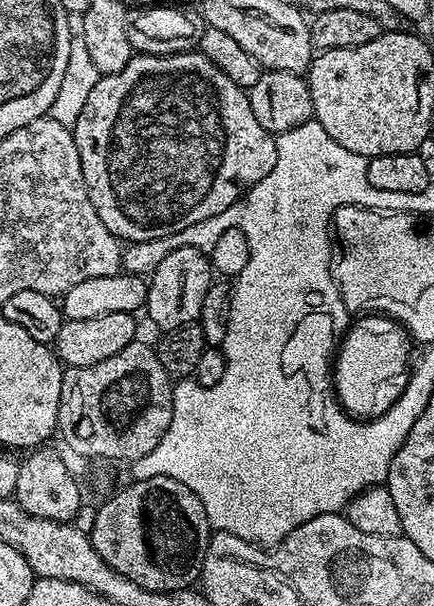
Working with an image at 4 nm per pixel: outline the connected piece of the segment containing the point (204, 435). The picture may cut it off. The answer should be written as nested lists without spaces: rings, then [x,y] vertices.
[[[311,120],[277,135],[276,164],[272,164],[272,172],[224,212],[168,236],[129,243],[121,251],[121,269],[125,273],[149,276],[177,248],[191,246],[210,251],[229,226],[238,226],[248,236],[248,264],[233,279],[230,315],[220,347],[226,357],[224,380],[212,388],[186,380],[175,381],[168,432],[164,432],[160,444],[148,456],[129,463],[128,470],[137,480],[152,476],[180,480],[180,484],[196,492],[215,531],[223,530],[263,548],[278,547],[300,524],[316,516],[345,511],[362,491],[383,485],[396,452],[418,419],[417,413],[407,412],[404,416],[383,418],[377,425],[352,424],[330,402],[326,358],[330,358],[334,334],[338,334],[338,326],[346,318],[342,318],[342,310],[332,308],[332,287],[324,265],[326,245],[320,231],[326,226],[326,214],[330,214],[333,206],[360,194],[358,182],[360,186],[358,155],[348,152],[348,148],[340,148],[319,122]]]

